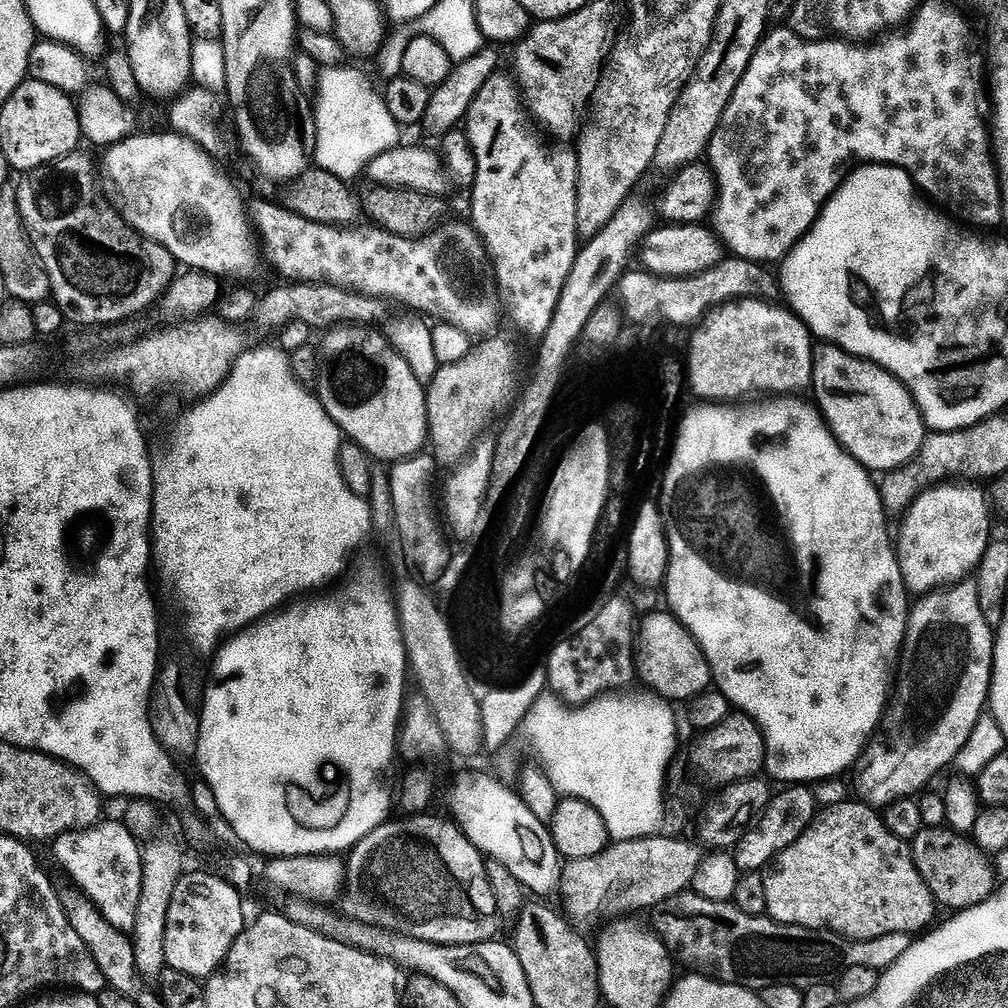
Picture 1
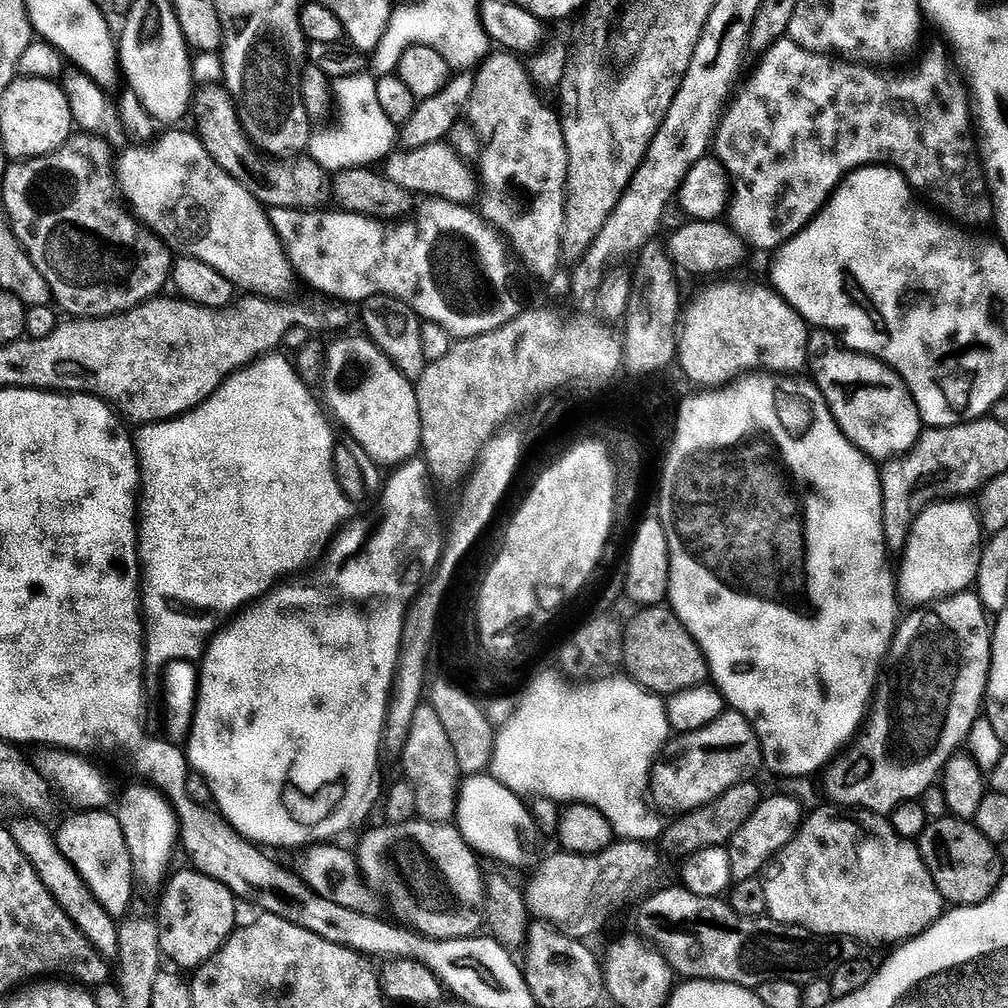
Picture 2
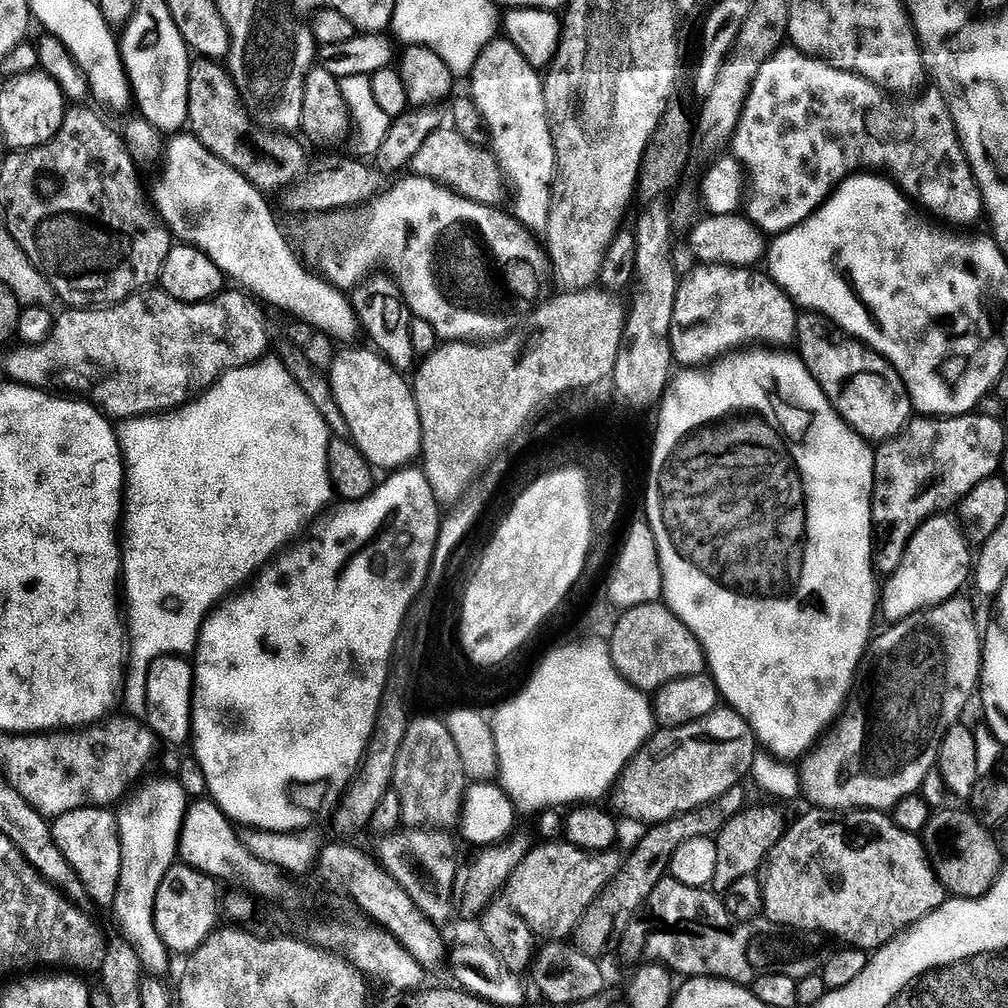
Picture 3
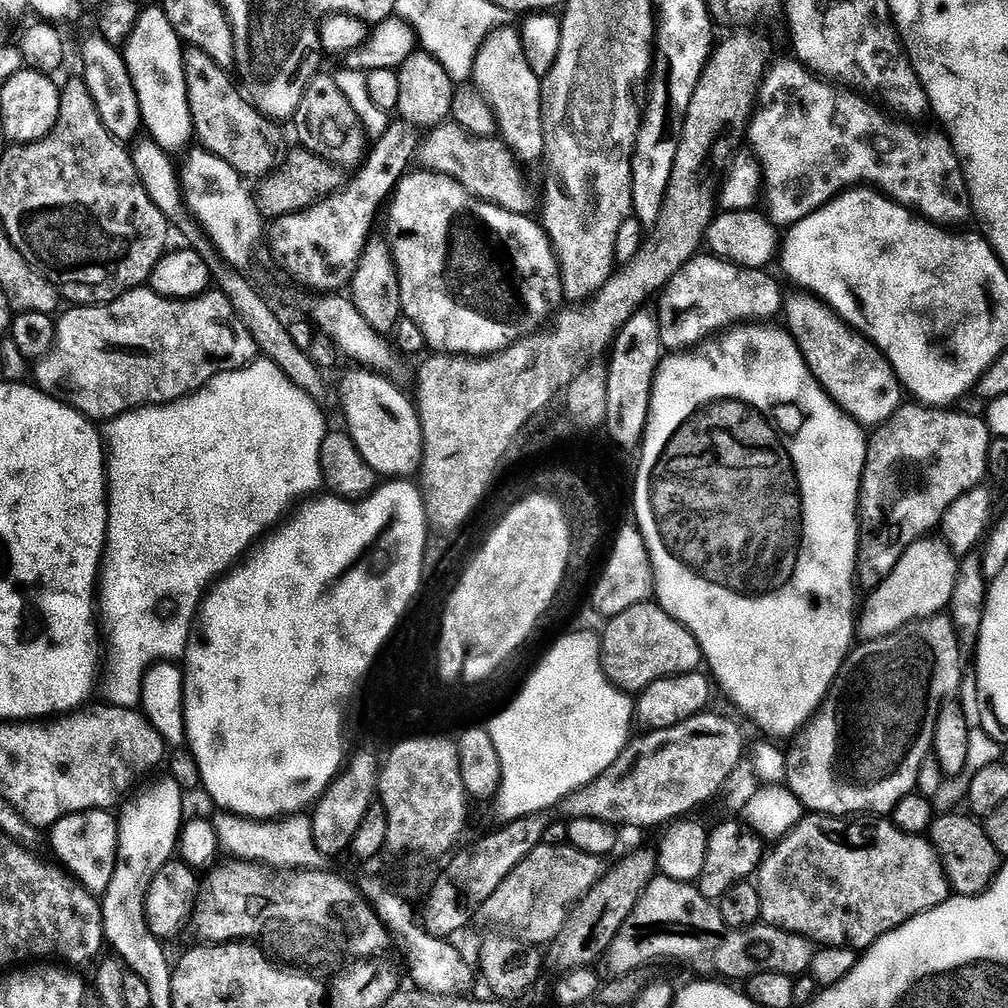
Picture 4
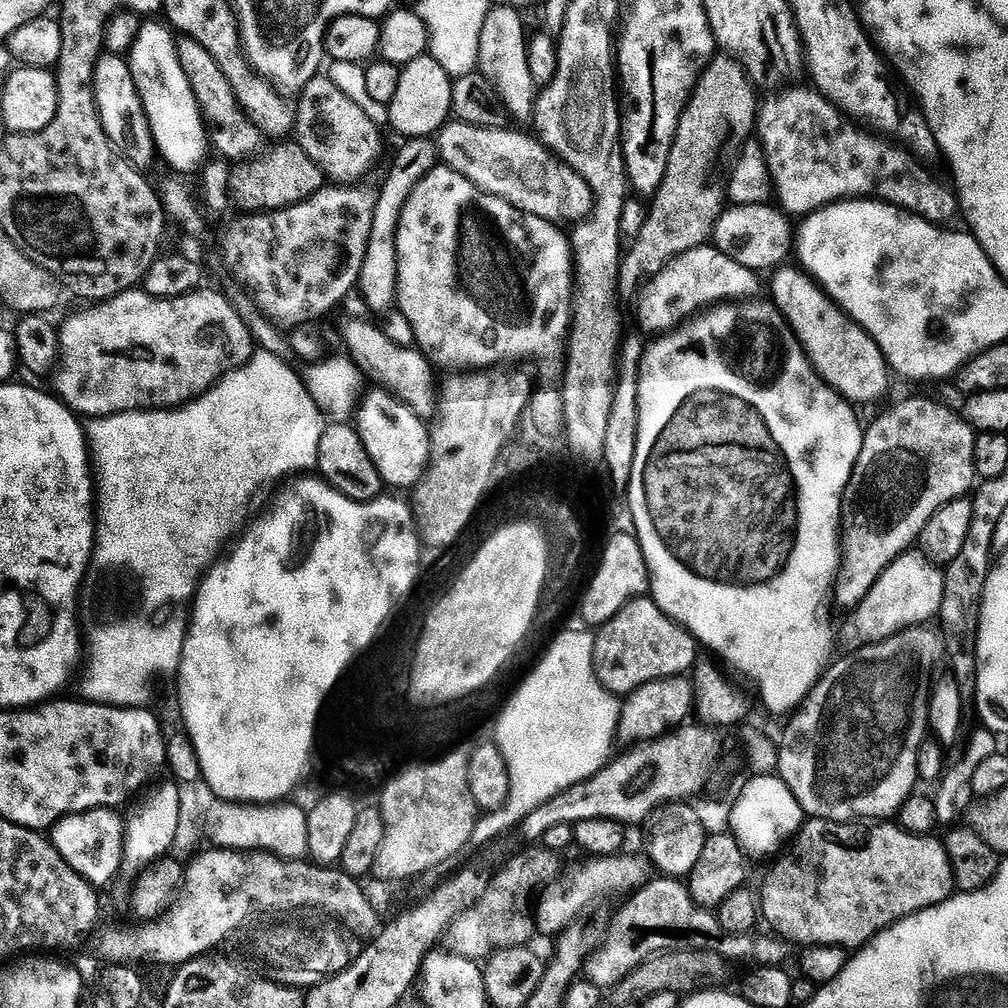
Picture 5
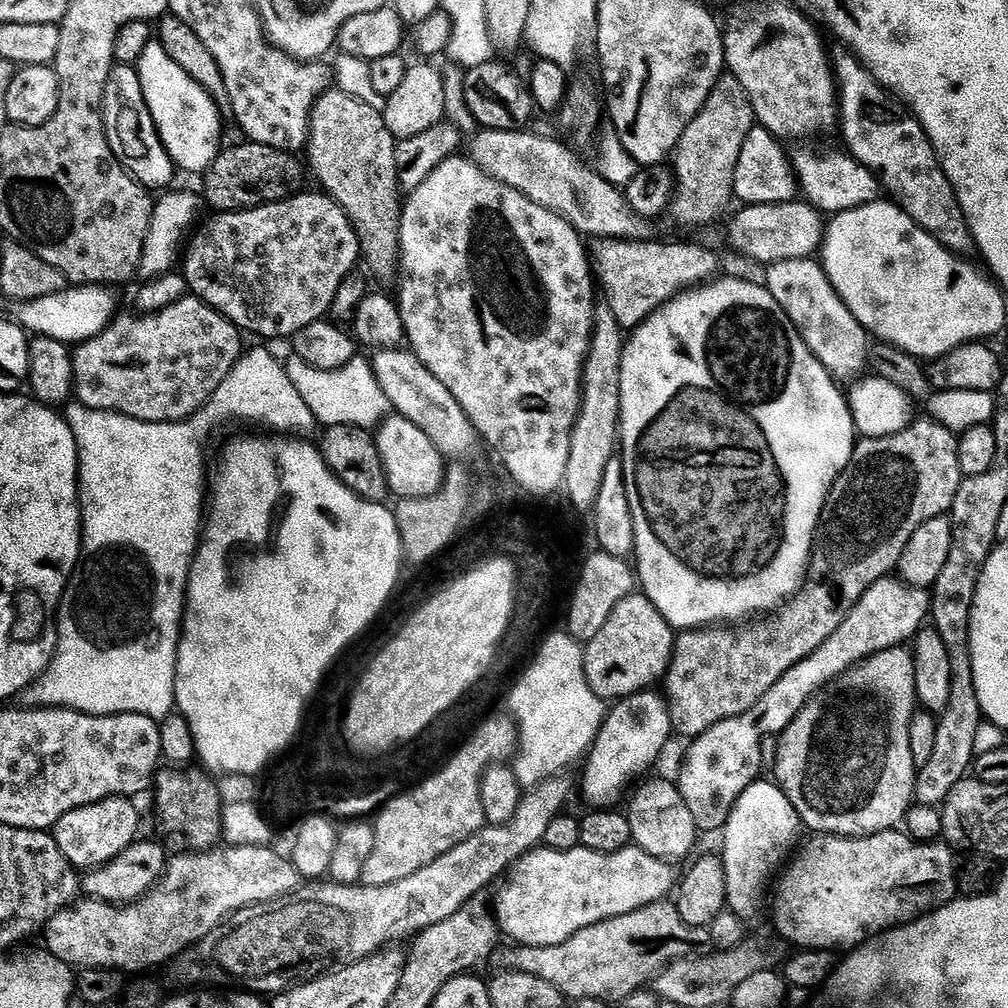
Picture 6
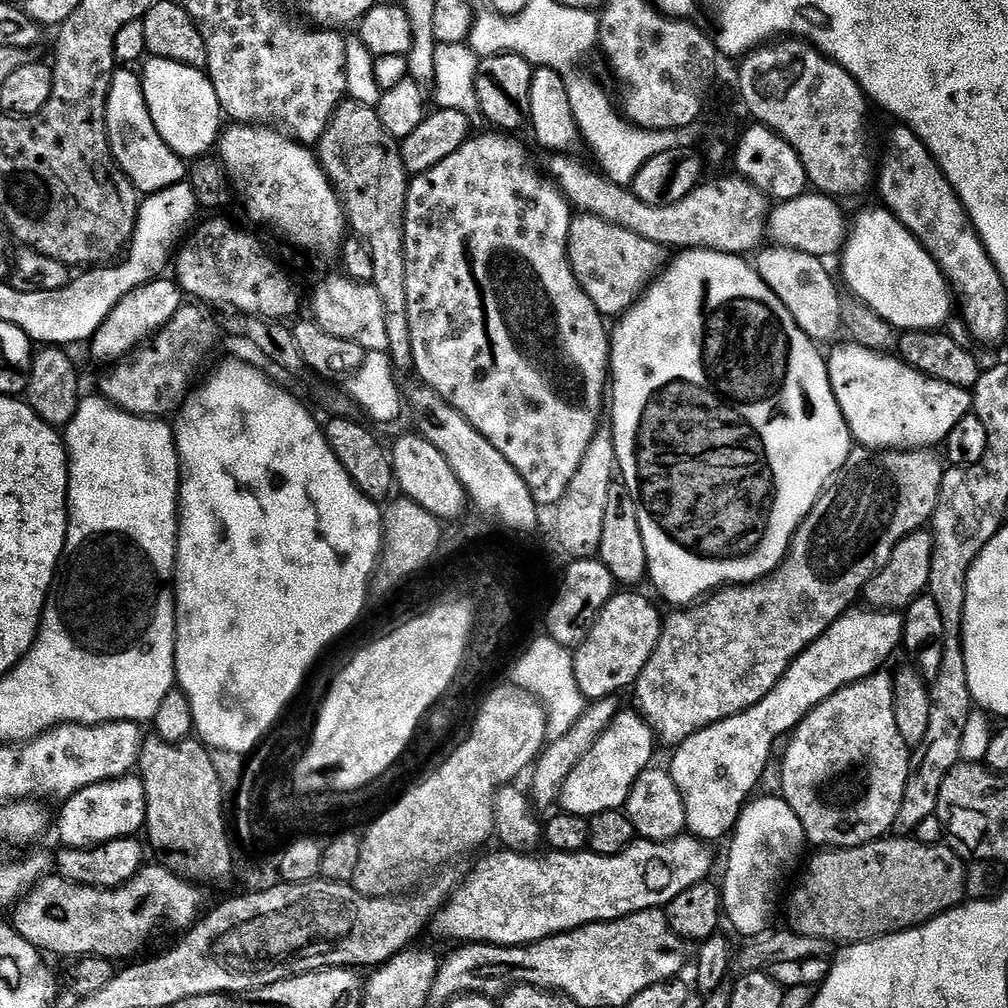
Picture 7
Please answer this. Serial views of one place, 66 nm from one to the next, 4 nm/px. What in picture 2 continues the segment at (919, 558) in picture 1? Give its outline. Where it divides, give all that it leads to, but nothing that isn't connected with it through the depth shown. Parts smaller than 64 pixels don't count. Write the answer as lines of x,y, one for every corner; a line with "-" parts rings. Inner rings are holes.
961,499
942,502
938,506
925,507
914,519
908,534
907,546
901,560
908,564
908,588
956,588
960,594
969,591
974,585
979,572
984,531
980,525
977,509
972,505
962,504

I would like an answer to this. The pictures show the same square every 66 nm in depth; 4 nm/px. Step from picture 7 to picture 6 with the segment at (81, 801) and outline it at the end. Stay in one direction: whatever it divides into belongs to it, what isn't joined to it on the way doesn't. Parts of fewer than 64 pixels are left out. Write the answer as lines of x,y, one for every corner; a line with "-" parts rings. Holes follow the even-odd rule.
111,796
97,804
87,804
78,810
70,810
57,822
54,835
62,854
77,870
91,870
109,864
122,850
136,843
140,832
140,812
131,799

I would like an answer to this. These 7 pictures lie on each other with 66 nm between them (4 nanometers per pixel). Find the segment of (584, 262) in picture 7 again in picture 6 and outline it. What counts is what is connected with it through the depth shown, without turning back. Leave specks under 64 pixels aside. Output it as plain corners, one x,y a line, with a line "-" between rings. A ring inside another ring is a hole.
601,239
597,243
600,245
594,252
594,272
602,292
604,287
608,295
606,305
625,330
634,330
673,296
711,281
719,273
719,258
700,244
654,243
621,239

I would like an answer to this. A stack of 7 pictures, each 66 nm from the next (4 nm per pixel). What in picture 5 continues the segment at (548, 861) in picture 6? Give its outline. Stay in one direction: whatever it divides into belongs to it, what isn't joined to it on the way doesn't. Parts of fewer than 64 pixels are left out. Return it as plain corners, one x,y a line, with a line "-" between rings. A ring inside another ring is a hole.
619,854
612,856
598,856
588,858
585,864
580,864
577,868
572,868
568,873
557,875
539,893
540,905
536,908
536,924
546,935
555,937
563,933
565,929
573,923
572,920
583,908
591,906
595,900
600,900
603,896
616,896
619,892
632,894
644,887
650,880
650,864
643,855
626,856

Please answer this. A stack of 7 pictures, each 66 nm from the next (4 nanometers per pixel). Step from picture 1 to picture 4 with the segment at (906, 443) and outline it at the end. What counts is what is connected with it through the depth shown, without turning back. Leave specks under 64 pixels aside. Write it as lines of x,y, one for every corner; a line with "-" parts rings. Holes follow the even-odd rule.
805,290
794,291
783,297
782,320
814,378
857,424
879,426
887,422
902,403
902,385
888,359
820,297

